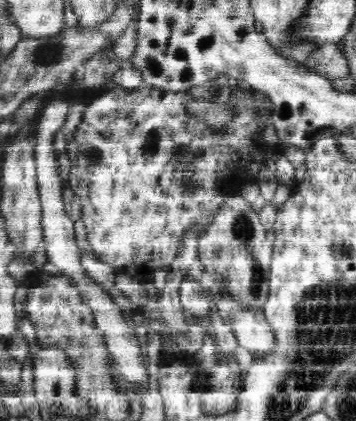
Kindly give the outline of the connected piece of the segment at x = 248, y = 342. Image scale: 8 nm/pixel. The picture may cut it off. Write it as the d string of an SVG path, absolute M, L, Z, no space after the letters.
M217 297L215 307L222 320L232 329L238 345L253 351L255 359L263 359L263 355L271 355L275 351L277 340L259 308L247 308L235 303L235 300L227 300L227 297Z

